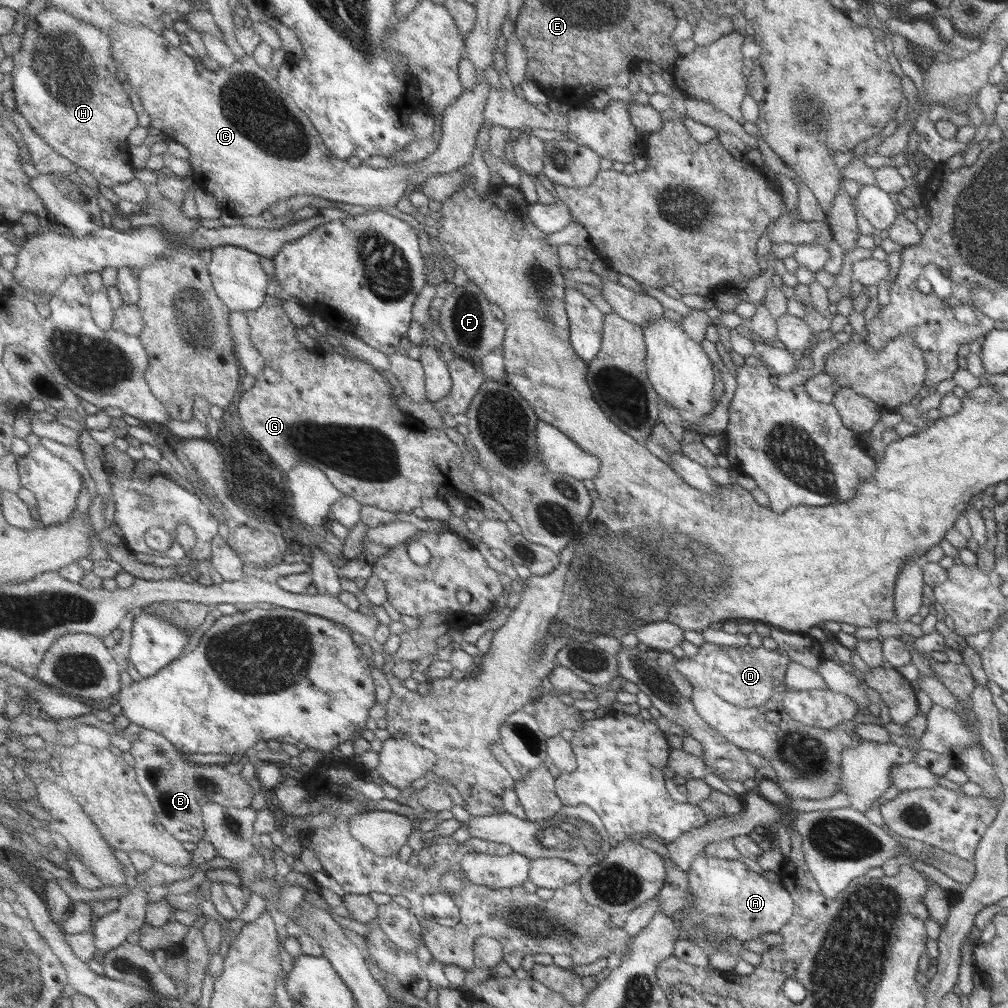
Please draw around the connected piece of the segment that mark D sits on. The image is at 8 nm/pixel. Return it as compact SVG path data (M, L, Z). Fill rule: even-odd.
M705 642L701 645L696 657L684 656L677 660L673 666L676 672L684 676L693 687L691 698L695 712L710 726L716 730L720 737L723 737L728 743L739 747L744 752L752 752L762 758L766 758L768 763L776 771L774 782L782 788L788 796L788 801L796 798L806 798L806 800L820 800L828 798L836 794L838 781L842 777L840 769L840 754L842 750L857 746L861 739L854 734L854 728L858 724L876 724L884 726L891 722L889 711L882 703L880 696L871 690L862 681L860 682L850 669L836 662L825 659L820 663L818 672L823 679L825 686L832 693L842 694L849 697L854 703L858 704L857 714L845 722L840 722L837 726L829 730L808 727L795 722L783 712L781 708L781 699L785 692L785 673L791 660L788 654L779 650L766 649L764 646L758 647L723 647ZM768 711L777 712L782 716L782 720L778 724L771 724L765 718Z

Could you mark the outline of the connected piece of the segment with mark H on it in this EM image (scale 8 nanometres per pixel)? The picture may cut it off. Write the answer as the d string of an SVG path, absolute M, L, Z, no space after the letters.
M48 6L39 15L32 17L30 21L28 21L27 31L21 38L21 44L23 46L17 53L13 54L13 60L15 61L13 91L17 99L17 110L30 121L30 125L32 125L58 153L72 160L77 166L85 168L92 173L100 185L113 189L118 184L128 183L134 180L134 178L136 178L136 172L134 172L133 147L130 147L128 144L128 138L130 138L130 134L140 126L140 124L138 124L138 110L136 110L136 106L134 106L134 102L132 102L132 98L130 98L130 92L126 90L128 84L124 84L124 82L118 78L119 66L118 61L114 58L114 41L112 37L106 35L106 33L102 31L101 28L96 27L96 25L78 19L77 16L70 14L64 9Z

